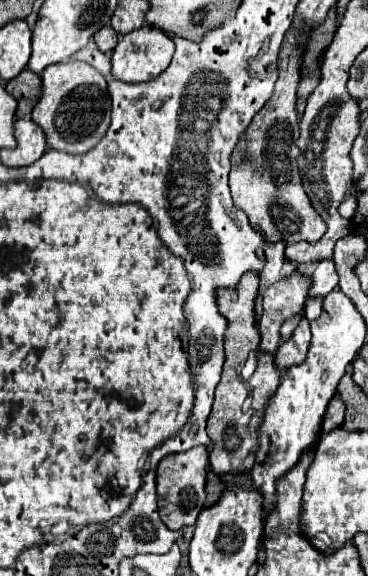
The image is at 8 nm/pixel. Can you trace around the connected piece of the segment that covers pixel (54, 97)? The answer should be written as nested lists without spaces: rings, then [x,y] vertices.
[[[69,60],[69,64],[59,62],[41,74],[43,78],[43,96],[33,108],[33,120],[45,130],[47,144],[55,150],[69,154],[85,154],[105,136],[109,128],[111,98],[107,92],[107,82],[91,64]]]

